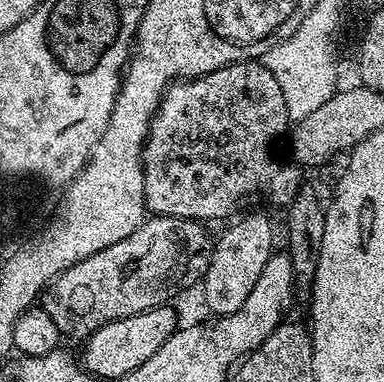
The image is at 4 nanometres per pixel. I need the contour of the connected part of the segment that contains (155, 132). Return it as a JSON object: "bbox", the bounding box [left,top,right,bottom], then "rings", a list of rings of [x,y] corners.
{"bbox":[142,59,303,223],"rings":[[[258,59],[241,61],[235,65],[226,65],[222,69],[212,71],[203,77],[191,77],[171,85],[158,105],[158,111],[154,114],[154,120],[150,123],[150,134],[146,136],[146,143],[142,147],[142,170],[144,171],[144,195],[146,196],[147,210],[160,217],[187,217],[190,221],[211,223],[210,221],[216,220],[217,217],[226,217],[229,213],[234,212],[234,214],[237,214],[239,212],[239,210],[237,211],[238,204],[241,201],[246,201],[253,193],[262,193],[265,189],[278,196],[279,206],[289,205],[290,199],[297,195],[300,186],[303,184],[303,170],[290,163],[281,165],[274,158],[274,153],[270,148],[273,147],[274,140],[282,132],[282,136],[287,132],[290,124],[288,107],[284,103],[284,91],[280,89],[280,83],[276,79],[276,75],[272,75],[272,71],[268,71],[266,64]]]}

